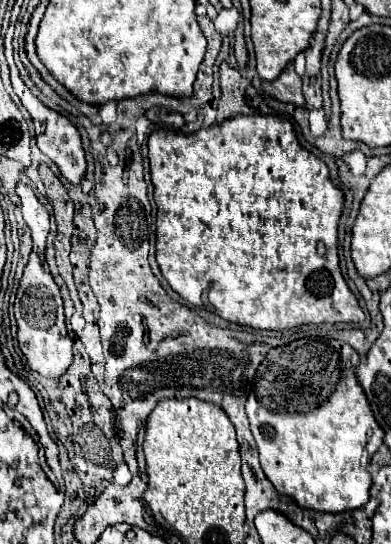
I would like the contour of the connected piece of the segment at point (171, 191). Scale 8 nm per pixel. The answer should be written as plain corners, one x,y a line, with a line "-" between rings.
237,114
187,136
157,130
147,146
157,204
157,262
185,302
259,330
365,320
339,268
339,218
345,194
331,182
327,164
299,144
289,120

